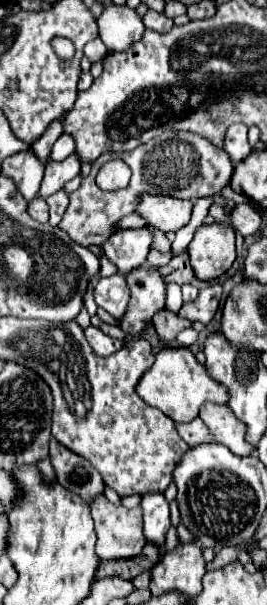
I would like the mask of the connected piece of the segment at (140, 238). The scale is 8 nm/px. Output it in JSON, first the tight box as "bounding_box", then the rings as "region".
{"bounding_box":[103,227,153,273],"region":[[[149,227],[121,229],[103,243],[103,251],[107,259],[119,269],[119,273],[129,273],[147,261],[151,243],[153,231]]]}

